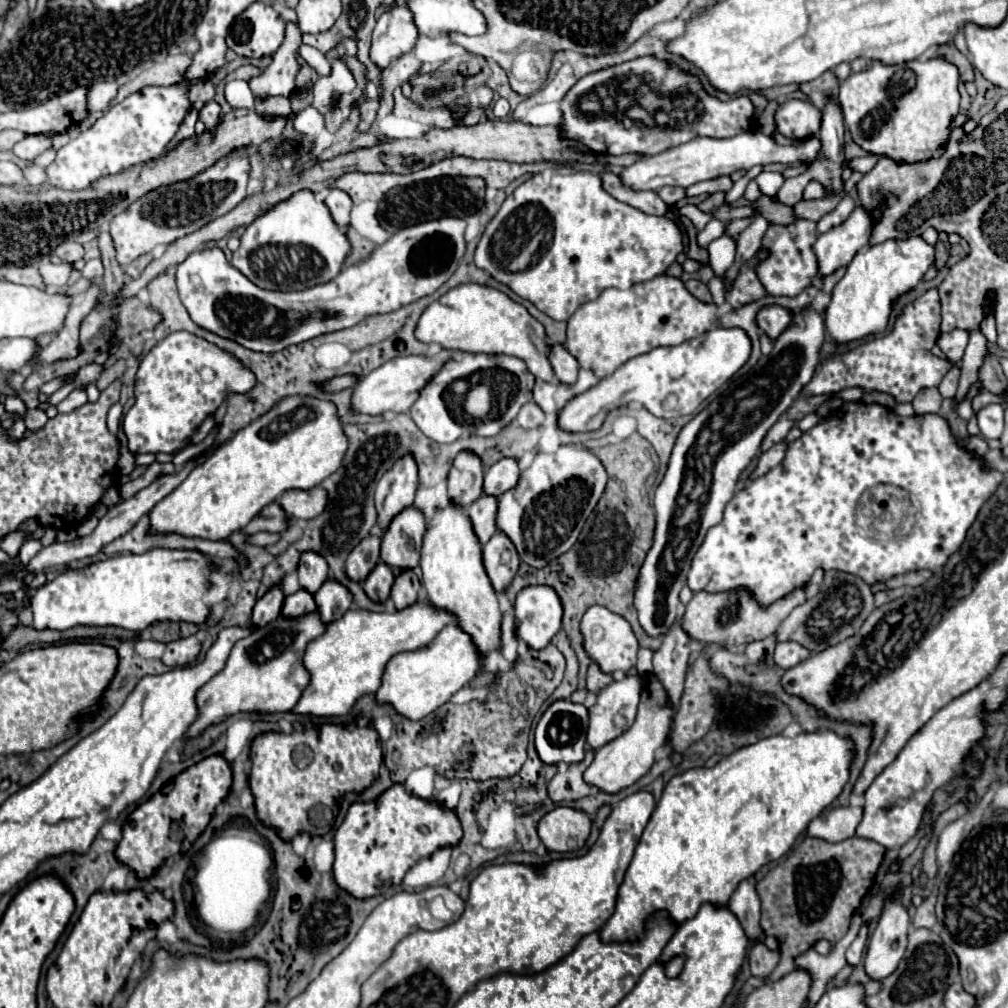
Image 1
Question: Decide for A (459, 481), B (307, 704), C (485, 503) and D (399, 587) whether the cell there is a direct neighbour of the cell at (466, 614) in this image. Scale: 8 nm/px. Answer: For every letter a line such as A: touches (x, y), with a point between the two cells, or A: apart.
A: touches (457, 504)
B: touches (443, 608)
C: touches (473, 527)
D: touches (419, 576)

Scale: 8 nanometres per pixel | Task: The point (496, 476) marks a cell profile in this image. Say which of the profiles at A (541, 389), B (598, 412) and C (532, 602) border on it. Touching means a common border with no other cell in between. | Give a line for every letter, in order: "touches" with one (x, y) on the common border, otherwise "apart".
A: apart
B: apart
C: apart

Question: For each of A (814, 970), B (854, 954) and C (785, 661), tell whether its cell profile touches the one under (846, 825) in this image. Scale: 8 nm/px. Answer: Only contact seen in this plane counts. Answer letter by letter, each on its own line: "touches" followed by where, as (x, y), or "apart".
A: apart
B: apart
C: apart

